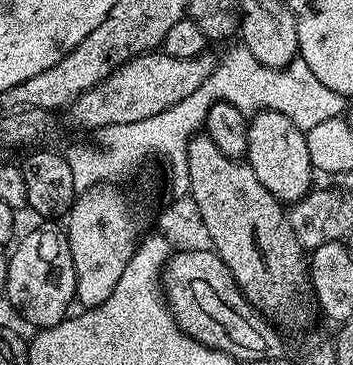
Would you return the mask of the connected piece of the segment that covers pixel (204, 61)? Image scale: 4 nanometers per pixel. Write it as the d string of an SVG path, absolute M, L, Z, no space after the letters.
M147 52L139 54L117 68L111 69L103 82L98 82L88 92L84 92L68 107L68 113L74 117L78 126L87 126L90 132L97 132L102 126L112 124L132 124L136 120L148 120L156 112L164 112L184 96L192 96L204 80L214 71L215 55L207 52L195 58L173 58L165 52Z

